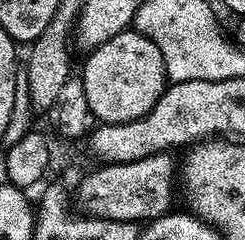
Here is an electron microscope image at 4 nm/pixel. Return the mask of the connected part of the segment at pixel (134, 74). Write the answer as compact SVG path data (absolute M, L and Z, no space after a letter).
M126 29L88 54L81 78L89 109L100 124L128 123L153 109L169 86L161 49L140 31Z

